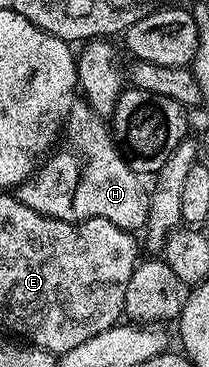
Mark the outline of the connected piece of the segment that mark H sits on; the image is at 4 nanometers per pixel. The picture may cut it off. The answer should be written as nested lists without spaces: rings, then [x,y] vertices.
[[[78,98],[66,115],[64,135],[60,143],[49,153],[48,159],[33,176],[17,185],[16,195],[20,202],[24,202],[24,206],[57,220],[77,222],[92,218],[108,218],[125,232],[137,233],[145,229],[150,201],[147,185],[142,185],[142,180],[143,177],[126,163],[126,158],[122,155],[107,121],[98,116],[96,110],[92,110],[92,106],[87,104],[85,99]]]

